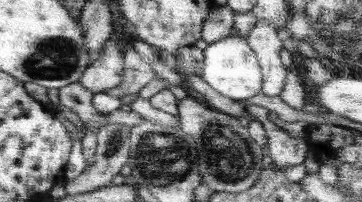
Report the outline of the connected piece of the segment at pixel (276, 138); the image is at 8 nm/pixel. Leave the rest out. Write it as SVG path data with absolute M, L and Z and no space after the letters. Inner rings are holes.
M247 105L246 111L256 118L265 129L268 135L267 146L269 157L273 159L276 170L285 170L303 164L307 157L308 147L306 139L292 137L283 132L274 122L268 119L269 110L256 105Z

